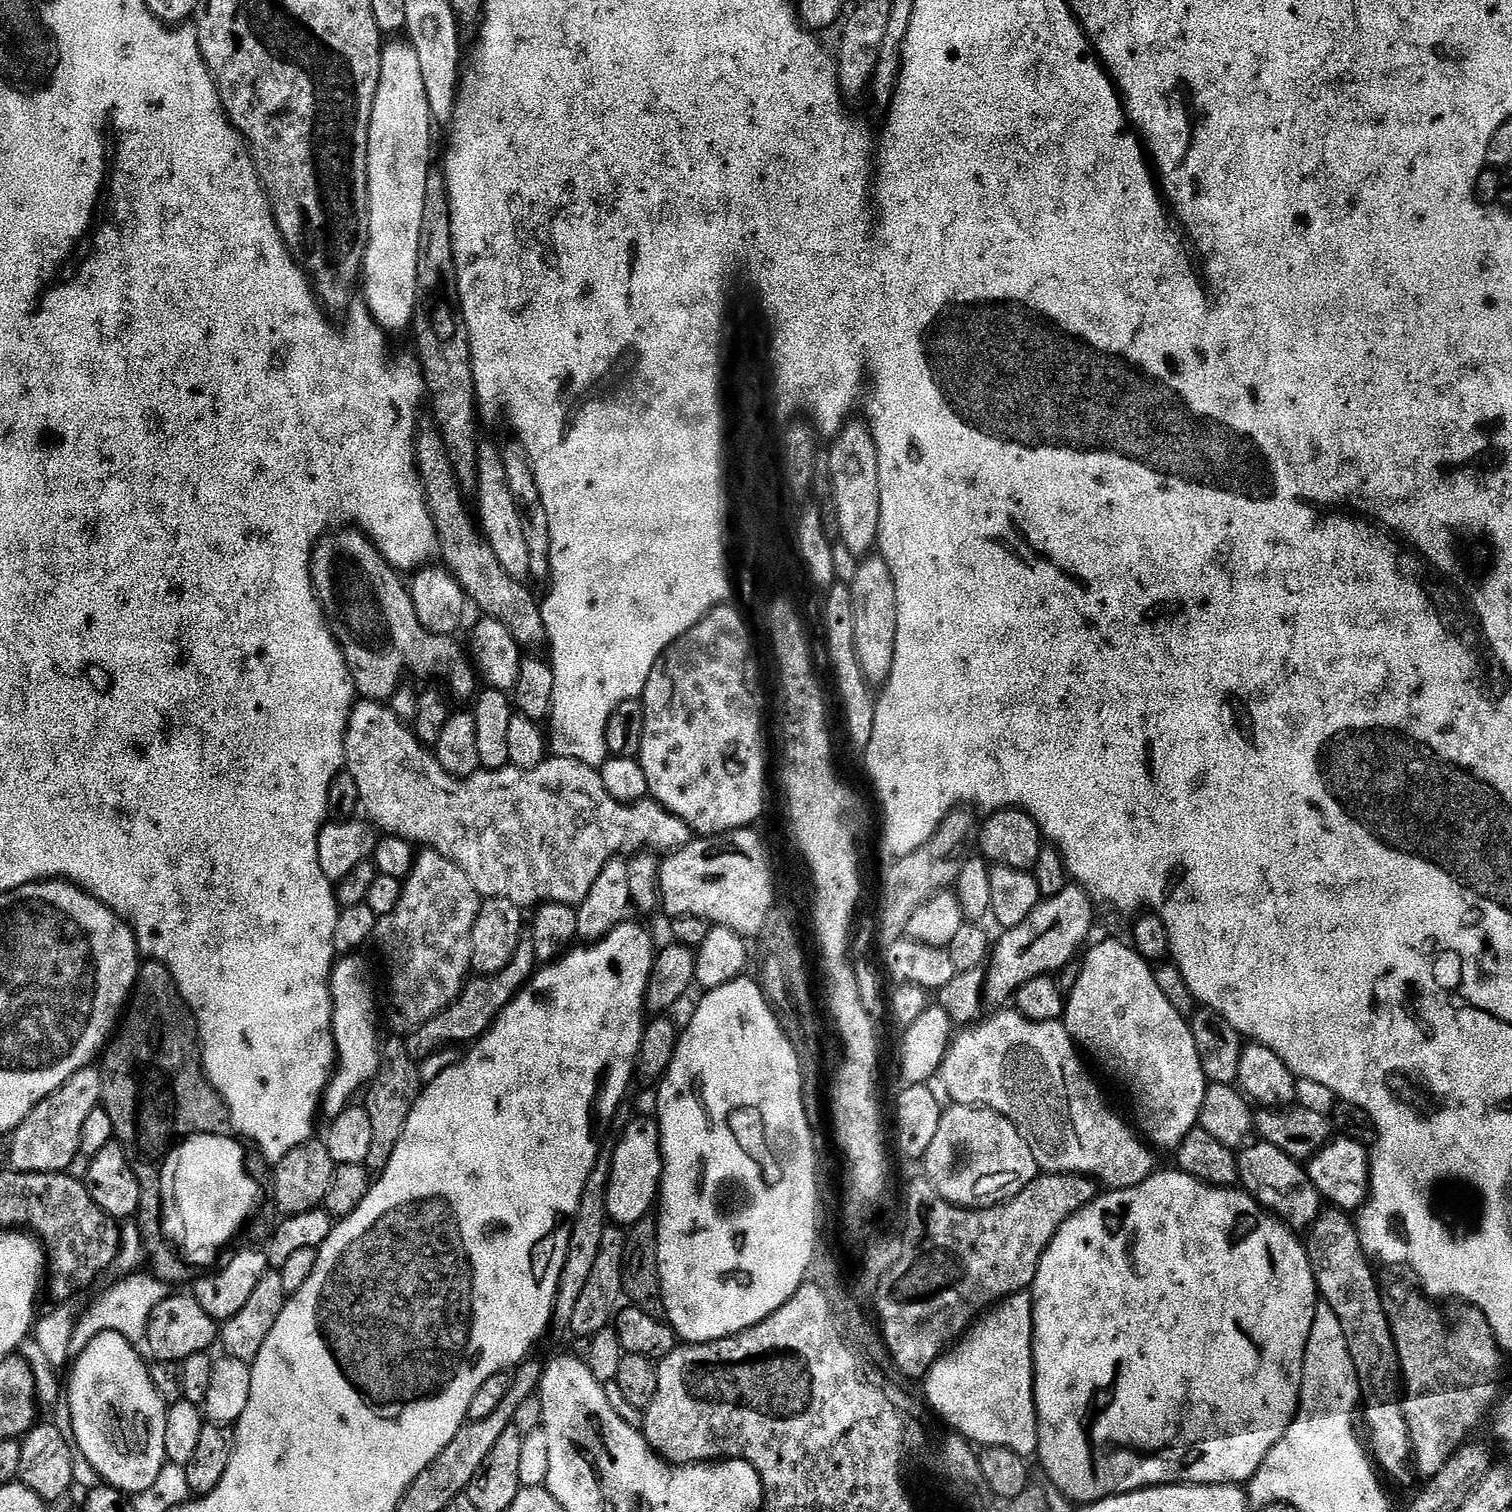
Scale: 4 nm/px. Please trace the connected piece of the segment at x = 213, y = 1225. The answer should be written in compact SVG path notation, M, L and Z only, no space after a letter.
M198 1139L193 1144L186 1144L181 1148L181 1153L173 1157L170 1170L172 1175L164 1183L164 1216L168 1216L168 1236L172 1236L176 1244L184 1244L184 1252L188 1252L192 1260L200 1260L200 1270L207 1269L208 1254L223 1250L239 1234L240 1227L251 1218L256 1199L260 1196L257 1177L249 1171L245 1161L241 1162L236 1144L217 1139Z

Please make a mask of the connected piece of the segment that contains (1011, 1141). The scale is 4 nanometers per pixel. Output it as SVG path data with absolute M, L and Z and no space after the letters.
M952 1104L940 1114L938 1130L922 1161L923 1175L936 1195L955 1208L992 1208L1013 1200L1036 1180L1036 1159L1022 1134L1005 1116L988 1108Z

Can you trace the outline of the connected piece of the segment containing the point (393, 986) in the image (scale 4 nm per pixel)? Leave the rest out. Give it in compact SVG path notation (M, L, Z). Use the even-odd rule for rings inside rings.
M435 850L421 853L415 857L411 872L403 881L404 893L398 906L389 916L377 919L374 937L374 944L380 947L380 956L388 971L388 1020L394 1031L403 1034L411 1034L430 1022L464 991L464 979L470 976L472 967L472 931L482 903L480 893L455 862Z

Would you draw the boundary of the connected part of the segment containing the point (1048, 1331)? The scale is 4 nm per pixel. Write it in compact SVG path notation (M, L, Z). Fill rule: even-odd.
M1156 1170L1156 1171L1153 1171L1153 1173L1152 1173L1152 1175L1151 1175L1151 1176L1149 1176L1149 1177L1148 1177L1148 1179L1146 1179L1146 1180L1144 1180L1144 1181L1143 1181L1143 1182L1141 1182L1141 1183L1140 1183L1140 1184L1139 1184L1139 1185L1138 1185L1138 1186L1134 1186L1134 1187L1133 1187L1133 1188L1121 1188L1121 1189L1119 1189L1119 1190L1108 1190L1108 1191L1105 1191L1105 1192L1104 1192L1104 1193L1103 1193L1103 1194L1100 1194L1100 1195L1097 1195L1097 1197L1096 1197L1096 1199L1094 1199L1094 1200L1091 1200L1091 1202L1089 1202L1089 1203L1088 1203L1088 1204L1086 1204L1086 1205L1084 1205L1084 1207L1083 1207L1083 1208L1079 1208L1079 1209L1078 1209L1078 1210L1077 1210L1077 1211L1076 1211L1076 1212L1075 1212L1075 1213L1074 1213L1074 1214L1073 1214L1073 1216L1071 1216L1071 1217L1070 1217L1070 1219L1069 1219L1069 1220L1067 1220L1067 1221L1066 1221L1066 1223L1065 1223L1065 1224L1064 1224L1064 1225L1063 1225L1063 1226L1062 1226L1062 1227L1061 1227L1061 1228L1060 1228L1060 1229L1059 1229L1059 1230L1058 1230L1058 1234L1054 1234L1054 1238L1053 1238L1053 1239L1052 1239L1052 1241L1051 1241L1051 1242L1050 1242L1050 1246L1049 1246L1049 1247L1048 1247L1048 1248L1047 1248L1047 1250L1046 1250L1046 1251L1045 1251L1045 1252L1044 1252L1044 1253L1043 1253L1043 1254L1042 1254L1042 1258L1041 1258L1041 1259L1040 1259L1040 1265L1039 1265L1039 1266L1038 1266L1038 1270L1037 1270L1037 1271L1036 1271L1036 1277L1035 1277L1035 1278L1034 1278L1034 1282L1033 1282L1033 1283L1032 1283L1032 1286L1031 1286L1031 1289L1030 1289L1030 1295L1031 1295L1031 1298L1032 1298L1032 1313L1033 1313L1033 1314L1034 1314L1034 1326L1033 1326L1033 1327L1032 1327L1032 1365L1033 1365L1033 1366L1034 1366L1034 1370L1035 1370L1035 1371L1036 1371L1036 1373L1035 1373L1035 1374L1034 1374L1034 1398L1035 1398L1035 1399L1036 1399L1036 1422L1037 1422L1037 1426L1036 1426L1036 1429L1037 1429L1037 1430L1038 1430L1038 1442L1037 1442L1037 1443L1036 1443L1036 1451L1037 1451L1037 1453L1038 1453L1038 1461L1039 1461L1039 1460L1040 1460L1040 1464L1041 1464L1041 1466L1042 1466L1042 1467L1044 1467L1044 1472L1045 1472L1045 1474L1046 1474L1046 1475L1048 1475L1048 1476L1049 1476L1049 1478L1050 1478L1050 1479L1052 1479L1052 1484L1053 1484L1053 1486L1054 1486L1054 1487L1056 1487L1056 1488L1057 1488L1057 1490L1058 1490L1058 1491L1060 1491L1060 1492L1061 1492L1061 1494L1062 1494L1062 1495L1064 1495L1064 1496L1069 1496L1069 1498L1070 1498L1070 1499L1072 1499L1072 1500L1077 1500L1077 1502L1078 1502L1078 1503L1080 1503L1080 1504L1081 1504L1081 1506L1087 1506L1087 1505L1090 1505L1090 1504L1094 1504L1094 1503L1096 1503L1096 1501L1097 1501L1097 1500L1104 1500L1104 1499L1105 1499L1105 1498L1107 1498L1107 1497L1108 1497L1108 1496L1124 1496L1124 1495L1125 1495L1125 1494L1127 1494L1127 1492L1141 1492L1141 1491L1142 1491L1142 1490L1143 1490L1143 1488L1163 1488L1163 1487L1165 1487L1165 1486L1201 1486L1201 1485L1203 1485L1203 1484L1214 1484L1214 1485L1215 1485L1215 1484L1233 1484L1233 1485L1235 1485L1235 1486L1244 1486L1244 1485L1247 1485L1247 1483L1248 1483L1248 1481L1249 1481L1249 1480L1251 1480L1251 1479L1252 1479L1252 1475L1253 1475L1253 1474L1255 1474L1255 1473L1256 1473L1256 1471L1257 1471L1257 1470L1258 1470L1258 1469L1259 1469L1259 1468L1260 1468L1260 1467L1261 1467L1261 1466L1262 1466L1262 1462L1263 1462L1263 1461L1264 1461L1264 1459L1265 1459L1265 1458L1266 1458L1266 1454L1270 1454L1270 1450L1274 1450L1274 1446L1275 1446L1275 1445L1276 1445L1276 1443L1278 1443L1278 1441L1279 1441L1279 1440L1281 1440L1281 1438L1282 1438L1282 1437L1283 1437L1283 1436L1284 1436L1284 1435L1285 1435L1285 1434L1286 1434L1286 1430L1287 1430L1287 1429L1288 1429L1288 1427L1289 1427L1289 1426L1291 1426L1291 1425L1292 1425L1292 1420L1293 1420L1293 1419L1294 1419L1294 1418L1295 1418L1295 1416L1296 1416L1296 1411L1297 1411L1297 1410L1299 1410L1299 1409L1300 1409L1300 1387L1301 1387L1301 1386L1302 1386L1302 1378L1303 1378L1303 1377L1304 1377L1304 1375L1303 1375L1303 1374L1302 1374L1302 1366L1303 1366L1303 1365L1304 1365L1304 1355L1305 1355L1305 1354L1306 1354L1306 1342L1307 1342L1307 1341L1308 1341L1308 1339L1309 1339L1309 1338L1310 1338L1310 1330L1311 1330L1311 1329L1312 1329L1312 1327L1313 1327L1313 1326L1314 1326L1314 1318L1315 1318L1315 1317L1316 1317L1316 1316L1317 1316L1317 1314L1318 1314L1318 1308L1316 1308L1316 1304L1317 1304L1317 1305L1318 1305L1318 1293L1317 1293L1317 1291L1316 1291L1316 1279L1315 1279L1315 1278L1314 1278L1314 1274L1313 1274L1313 1273L1312 1273L1312 1267L1311 1267L1311 1266L1310 1266L1310 1262L1309 1262L1309 1261L1308 1261L1308 1249L1307 1249L1307 1247L1305 1247L1305 1245L1304 1245L1304 1244L1303 1244L1303 1243L1302 1243L1302 1240L1301 1240L1301 1237L1300 1237L1300 1240L1299 1240L1299 1238L1298 1238L1298 1237L1296 1237L1296 1236L1299 1236L1299 1235L1297 1235L1297 1233L1296 1233L1296 1232L1295 1232L1295 1231L1293 1231L1293 1229L1291 1229L1291 1228L1289 1228L1289 1227L1288 1227L1288 1225L1287 1225L1287 1224L1284 1224L1284 1223L1282 1223L1282 1222L1281 1222L1281 1221L1280 1221L1280 1220L1278 1220L1278 1219L1276 1219L1276 1217L1275 1217L1275 1216L1273 1216L1273 1215L1271 1215L1271 1214L1269 1214L1269 1213L1267 1213L1267 1212L1265 1212L1265 1211L1264 1211L1264 1209L1263 1209L1263 1208L1261 1208L1261 1207L1260 1207L1260 1205L1259 1205L1259 1204L1257 1204L1257 1203L1256 1203L1256 1201L1255 1201L1255 1200L1253 1200L1253 1199L1252 1199L1252 1197L1251 1197L1251 1196L1249 1196L1249 1195L1248 1195L1248 1193L1247 1193L1247 1192L1245 1192L1245 1191L1243 1191L1243 1190L1237 1190L1237 1189L1236 1189L1236 1188L1235 1188L1235 1187L1231 1187L1231 1188L1214 1188L1214 1187L1212 1187L1212 1185L1210 1185L1210 1184L1203 1184L1203 1183L1202 1183L1202 1181L1201 1181L1201 1180L1199 1180L1199 1179L1198 1179L1198 1178L1194 1178L1194 1177L1193 1177L1193 1176L1190 1176L1190 1175L1188 1175L1188 1174L1186 1174L1186 1173L1185 1173L1185 1172L1181 1172L1181 1171L1179 1171L1179 1170L1171 1170L1171 1171L1172 1171L1172 1172L1160 1172L1160 1171L1161 1171L1161 1170Z

